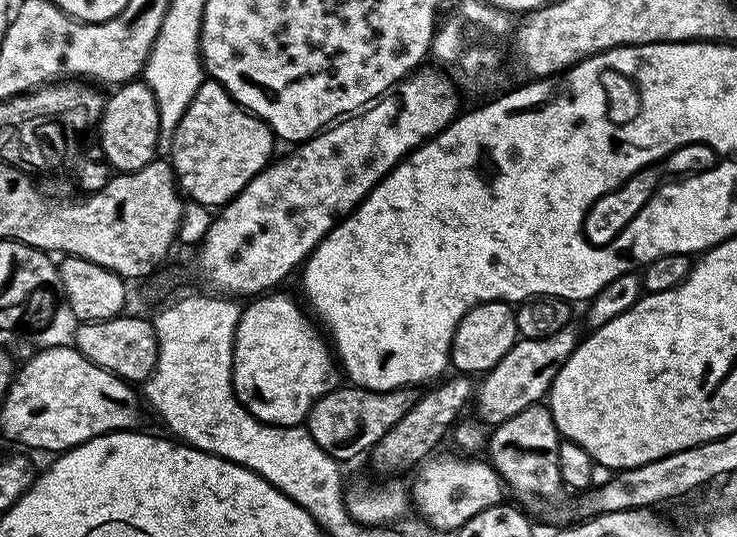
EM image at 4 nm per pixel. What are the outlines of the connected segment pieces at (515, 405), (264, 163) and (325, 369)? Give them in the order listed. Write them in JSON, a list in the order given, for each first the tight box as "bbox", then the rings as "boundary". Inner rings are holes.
[{"bbox":[474,323,582,426],"boundary":[[[571,323],[558,330],[558,334],[550,334],[546,338],[517,339],[516,345],[505,354],[502,362],[483,373],[481,380],[484,381],[481,384],[479,381],[474,392],[474,408],[480,411],[479,419],[485,425],[495,426],[506,422],[506,418],[522,414],[522,410],[531,404],[541,403],[547,397],[552,390],[554,378],[558,378],[558,370],[566,366],[570,354],[574,354],[576,345],[582,339],[582,332],[576,327],[575,323]]]},{"bbox":[170,79,273,206],"boundary":[[[205,79],[198,86],[198,94],[194,94],[194,102],[186,106],[186,114],[182,114],[182,122],[178,122],[178,130],[174,130],[170,163],[176,173],[176,183],[189,201],[205,206],[223,206],[234,199],[262,169],[268,167],[273,159],[272,143],[272,129],[265,120],[239,104],[217,80]]]},{"bbox":[232,295,338,428],"boundary":[[[261,295],[249,303],[252,304],[249,308],[241,311],[232,351],[232,389],[240,405],[254,418],[264,424],[294,428],[307,421],[308,412],[318,398],[337,387],[338,364],[329,341],[322,335],[313,317],[303,307],[300,309],[290,297],[276,295]]]}]

